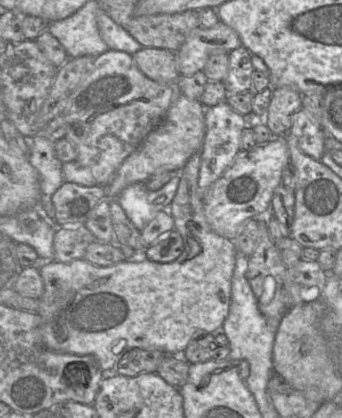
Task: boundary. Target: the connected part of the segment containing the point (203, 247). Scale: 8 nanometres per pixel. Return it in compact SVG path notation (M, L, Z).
M201 150L193 154L179 172L179 185L170 204L174 229L184 241L184 250L175 261L154 262L146 258L145 251L136 251L133 258L108 267L99 267L84 259L67 263L42 261L36 266L44 282L44 292L38 298L37 313L42 320L41 335L49 349L75 355L92 355L100 370L115 372L121 357L131 349L182 355L197 331L212 335L223 333L222 325L231 303L231 283L238 251L233 241L216 234L207 222L198 184L200 164Z

